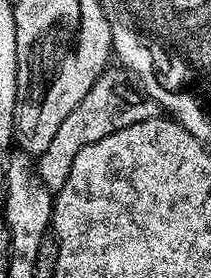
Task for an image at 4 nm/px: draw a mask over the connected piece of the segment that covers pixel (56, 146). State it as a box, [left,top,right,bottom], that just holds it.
[34,69,160,191]

